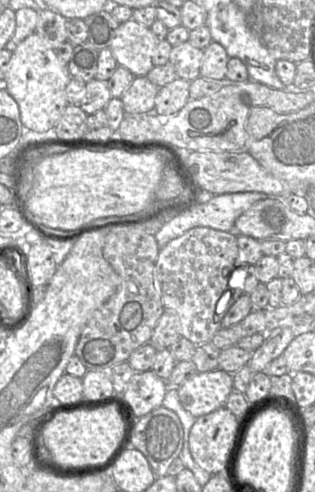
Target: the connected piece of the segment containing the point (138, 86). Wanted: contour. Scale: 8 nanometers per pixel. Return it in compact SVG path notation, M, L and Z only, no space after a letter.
M137 76L120 97L126 114L154 112L159 88L146 76Z

